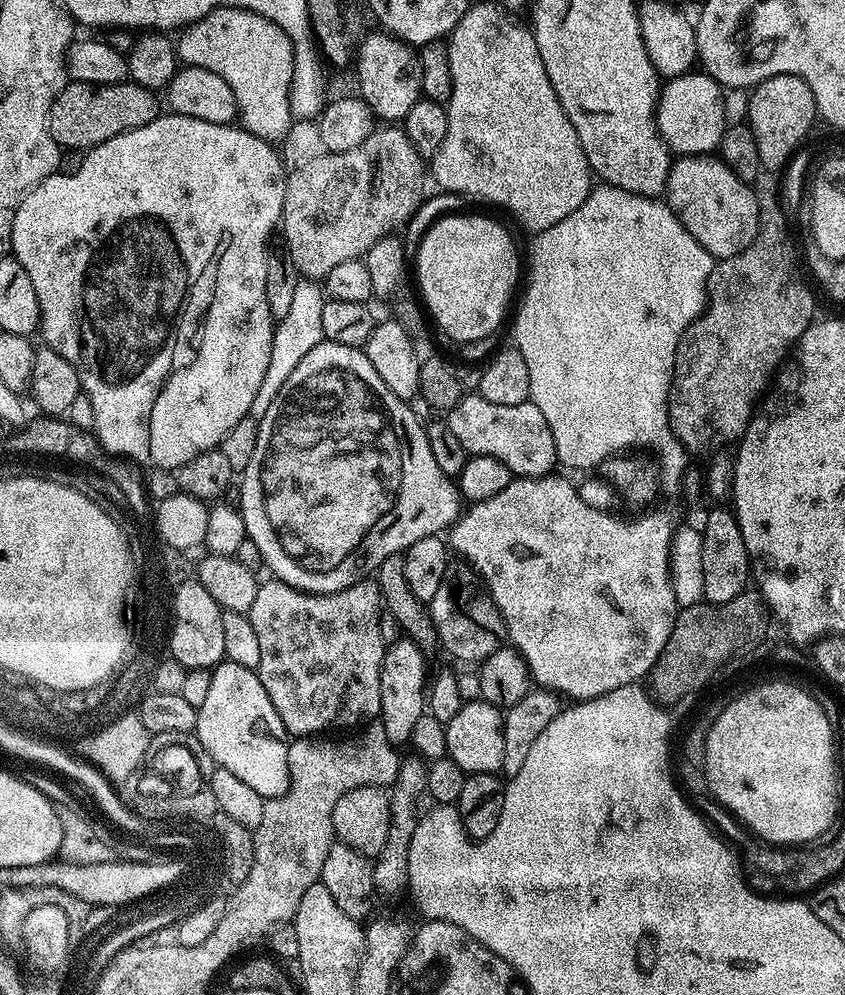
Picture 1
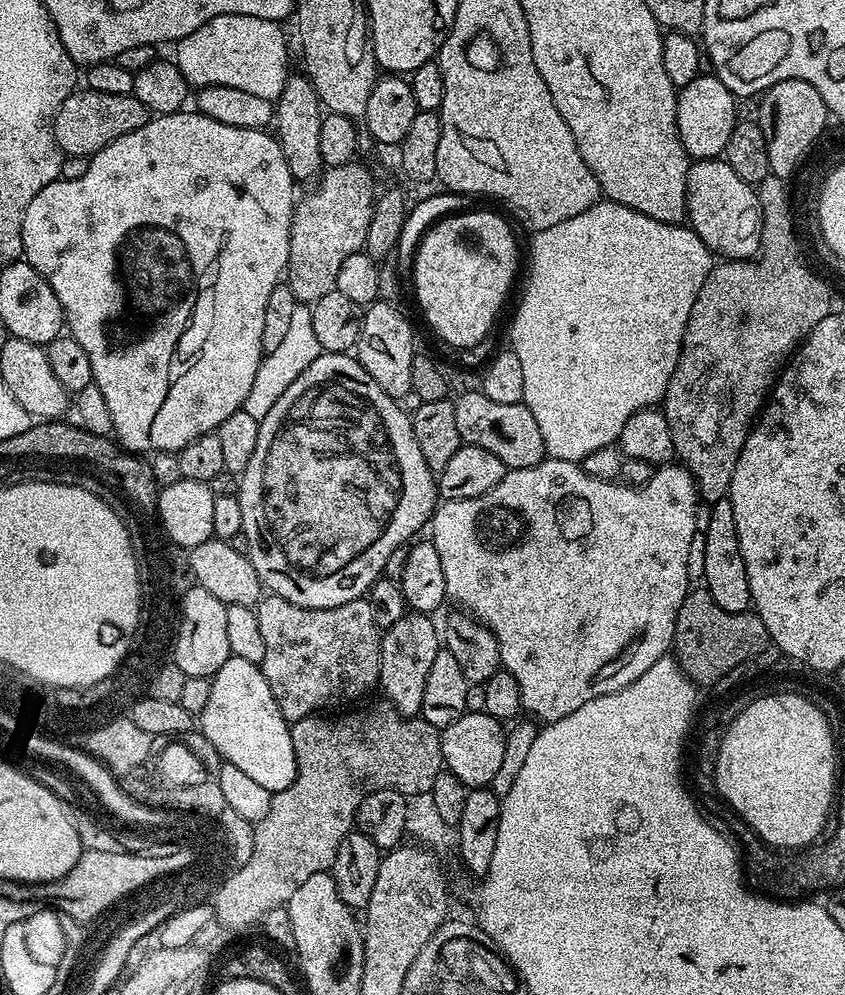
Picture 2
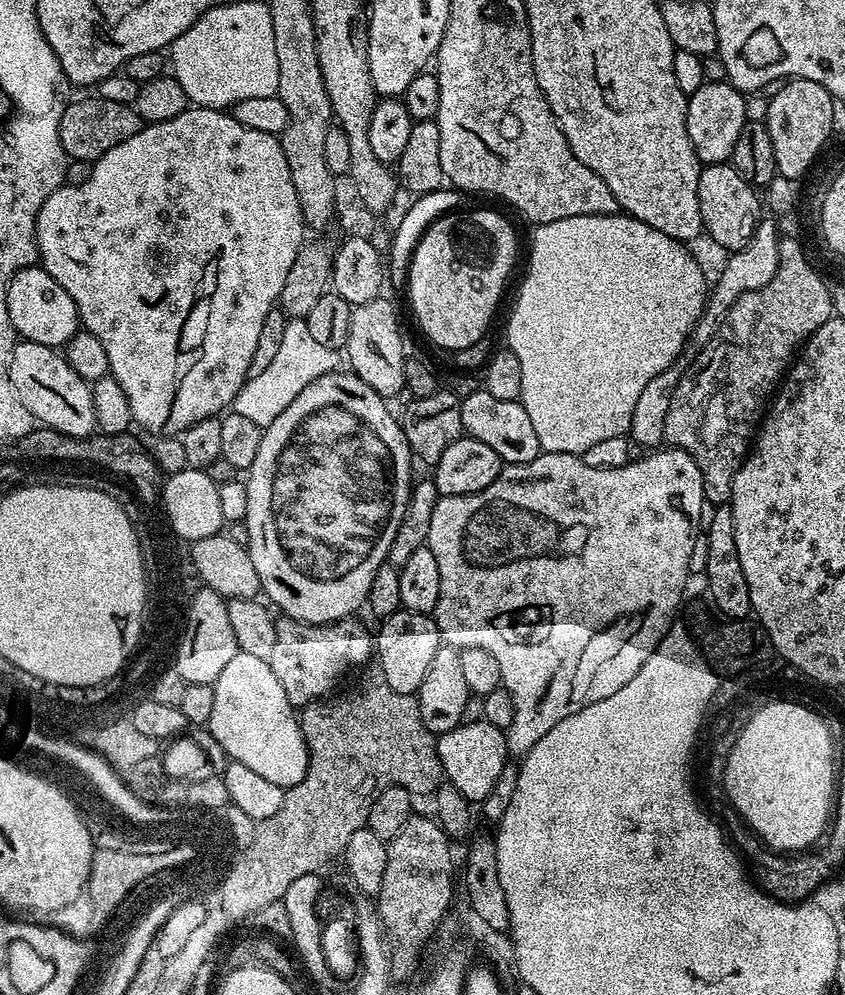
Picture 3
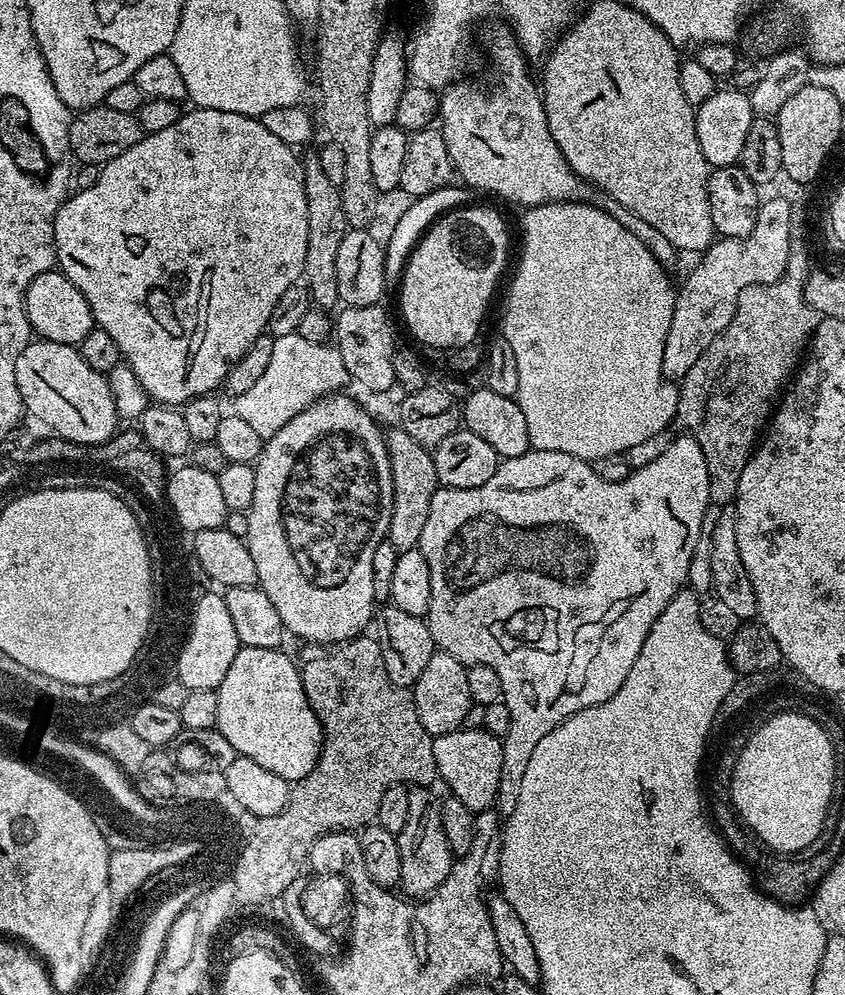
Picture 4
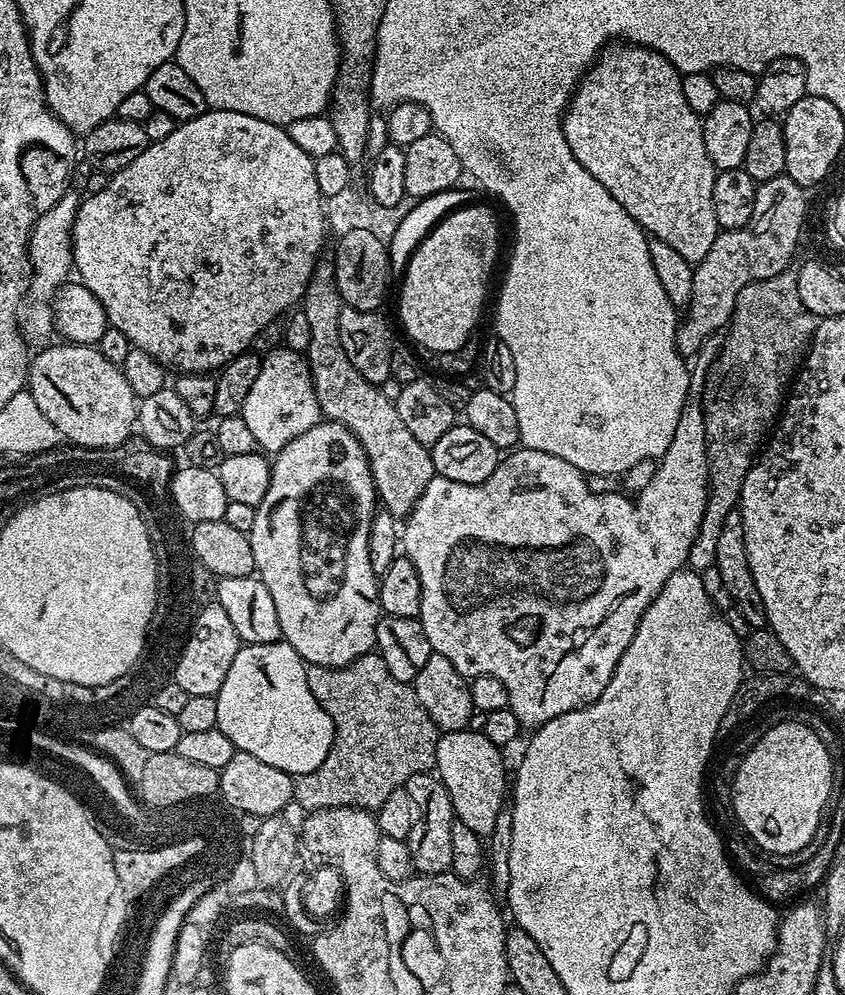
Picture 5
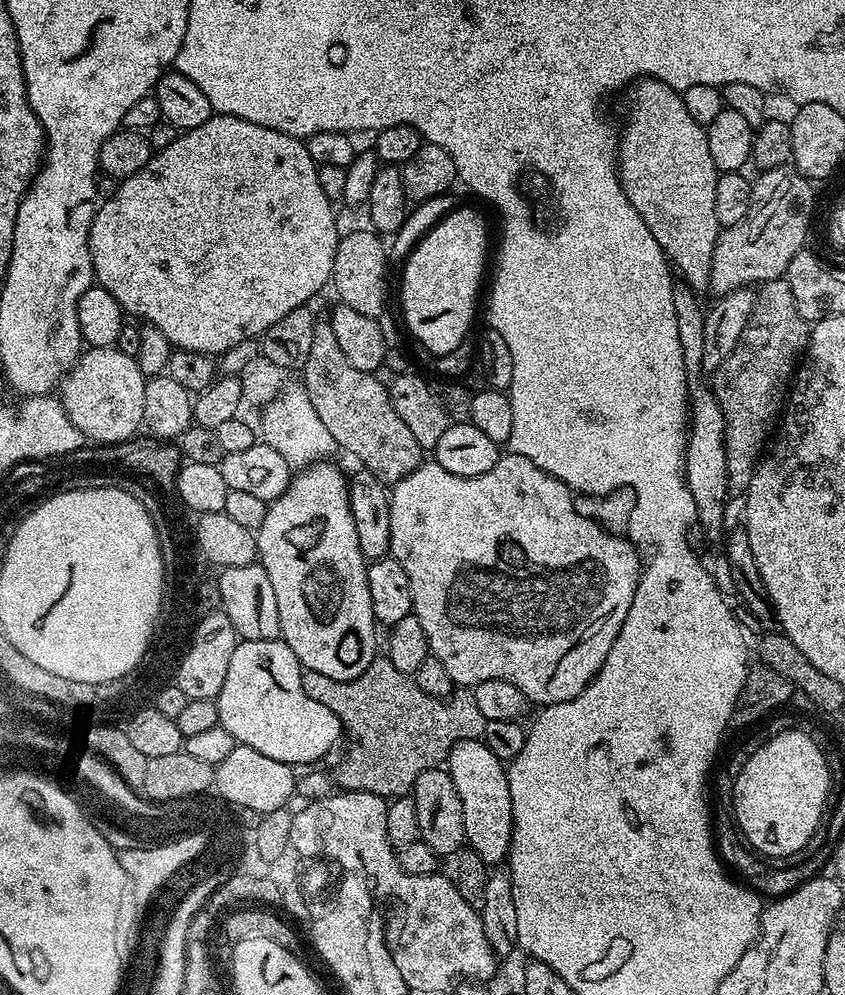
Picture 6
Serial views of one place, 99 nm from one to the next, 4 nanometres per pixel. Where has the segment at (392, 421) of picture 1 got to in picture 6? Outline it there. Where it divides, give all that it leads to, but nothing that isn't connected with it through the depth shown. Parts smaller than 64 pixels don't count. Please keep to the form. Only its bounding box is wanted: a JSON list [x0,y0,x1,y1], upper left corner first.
[256,462,378,680]

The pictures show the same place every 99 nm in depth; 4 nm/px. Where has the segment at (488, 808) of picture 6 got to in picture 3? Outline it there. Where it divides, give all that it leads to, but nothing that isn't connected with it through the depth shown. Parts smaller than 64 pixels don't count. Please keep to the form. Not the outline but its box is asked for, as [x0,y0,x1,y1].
[436,718,510,802]

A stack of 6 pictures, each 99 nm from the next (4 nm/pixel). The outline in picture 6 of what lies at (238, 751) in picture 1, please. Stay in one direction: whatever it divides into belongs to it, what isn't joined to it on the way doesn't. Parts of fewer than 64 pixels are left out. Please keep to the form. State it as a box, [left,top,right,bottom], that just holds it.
[215,639,342,766]

